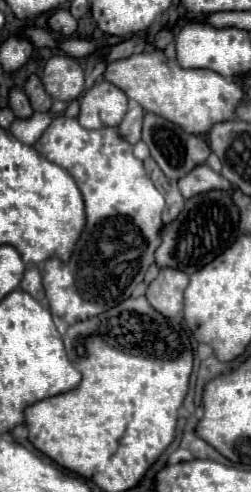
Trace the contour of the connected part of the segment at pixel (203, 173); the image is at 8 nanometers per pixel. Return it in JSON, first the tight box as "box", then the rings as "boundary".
{"box":[178,167,230,199],"boundary":[[[198,167],[198,169],[194,169],[194,173],[188,173],[186,177],[182,177],[182,181],[178,181],[178,187],[182,191],[182,197],[190,199],[194,195],[208,193],[214,189],[228,191],[230,181],[226,181],[220,173],[212,171],[210,167]]]}

